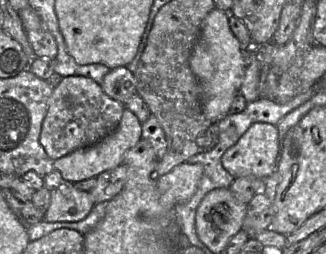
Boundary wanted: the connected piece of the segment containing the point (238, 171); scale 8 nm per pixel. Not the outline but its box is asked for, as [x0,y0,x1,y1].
[221,122,280,178]

